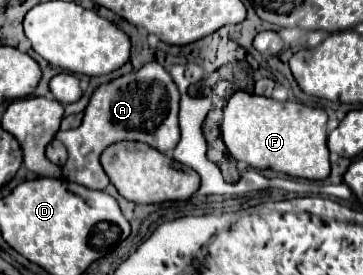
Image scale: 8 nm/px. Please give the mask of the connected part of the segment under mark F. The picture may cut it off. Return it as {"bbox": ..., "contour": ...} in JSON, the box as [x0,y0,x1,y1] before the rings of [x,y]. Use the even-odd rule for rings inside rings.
{"bbox":[222,91,330,181],"contour":[[[236,91],[224,109],[222,139],[236,161],[244,161],[254,169],[272,169],[290,177],[322,181],[330,175],[326,123],[328,115],[322,109]]]}

